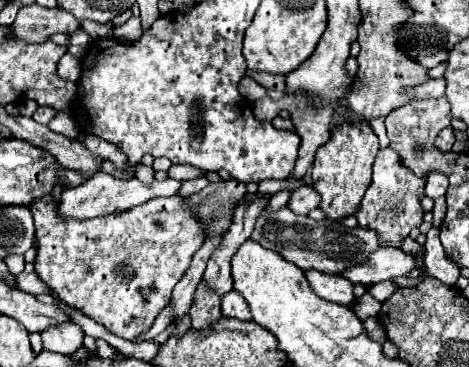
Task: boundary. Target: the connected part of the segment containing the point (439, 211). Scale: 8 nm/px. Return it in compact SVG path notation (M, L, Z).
M438 197L438 199L434 201L432 215L434 215L434 221L432 221L432 225L434 225L434 227L440 227L440 225L442 225L442 219L444 219L444 215L446 215L446 197Z

